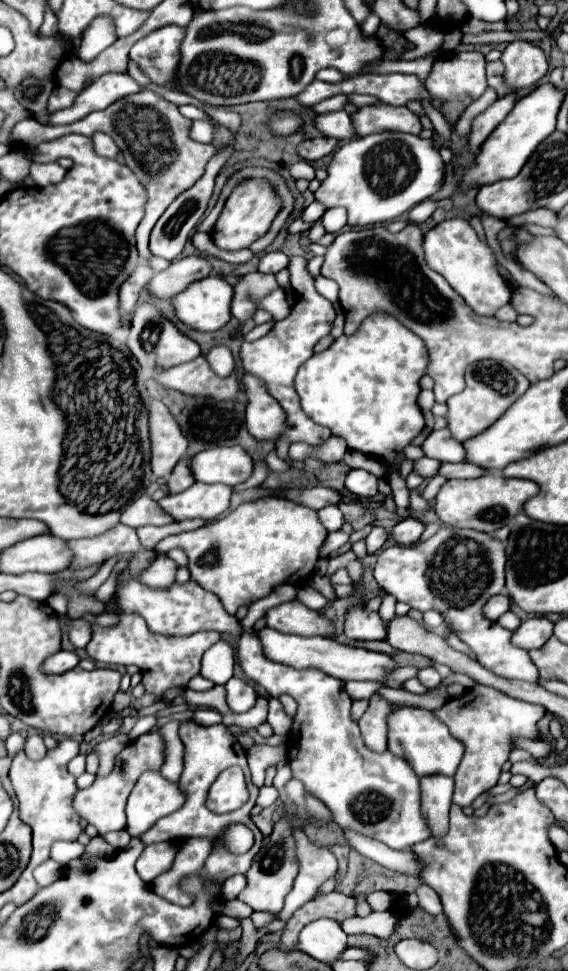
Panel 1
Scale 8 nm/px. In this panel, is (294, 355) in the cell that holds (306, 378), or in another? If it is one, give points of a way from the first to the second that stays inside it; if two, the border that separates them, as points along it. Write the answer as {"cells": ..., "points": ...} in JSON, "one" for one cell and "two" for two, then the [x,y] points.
{"cells":"two","points":[[314,353],[298,370],[295,377],[295,391],[299,396],[303,411],[316,424],[330,428],[333,435]]}

